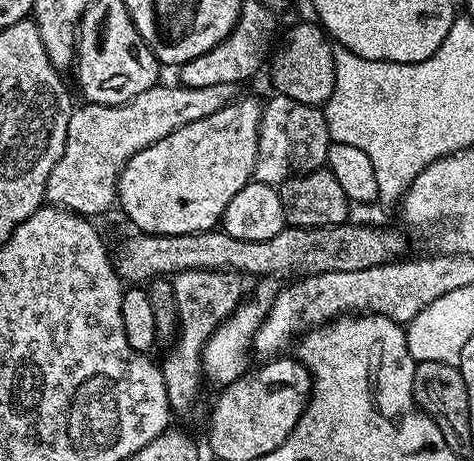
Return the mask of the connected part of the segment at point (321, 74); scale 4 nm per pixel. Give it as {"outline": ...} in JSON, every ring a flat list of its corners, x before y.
{"outline":[[315,22,298,23,281,34,268,65,274,91,314,108,325,106,335,90,335,57,326,31]]}

